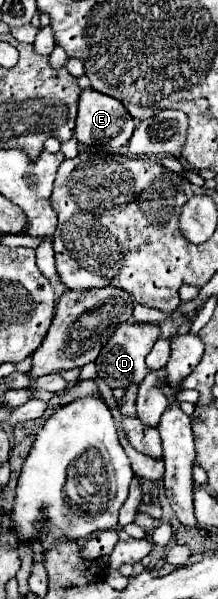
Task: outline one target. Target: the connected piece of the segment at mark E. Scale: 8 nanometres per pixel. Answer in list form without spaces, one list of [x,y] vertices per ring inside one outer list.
[[[87,88],[81,92],[79,116],[77,116],[77,128],[75,128],[75,138],[81,144],[107,146],[111,150],[119,150],[129,142],[133,130],[135,130],[135,120],[131,118],[131,114],[125,110],[125,106],[119,100],[105,96],[93,88]]]

